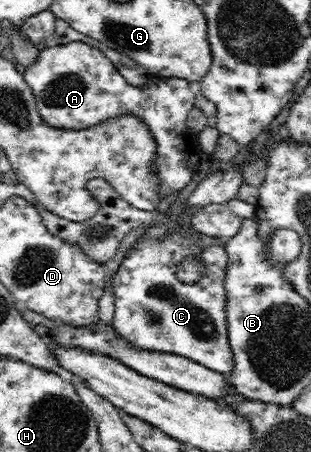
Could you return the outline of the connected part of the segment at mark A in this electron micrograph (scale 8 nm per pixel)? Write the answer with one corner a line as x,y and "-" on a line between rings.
82,41
57,46
48,43
37,61
25,68
23,77
33,90
40,116
53,128
79,131
121,115
140,117
157,144
152,165
158,193
163,198
183,189
192,180
203,153
197,135
186,124
197,94
194,83
181,78
157,78
145,89
131,85
101,49

